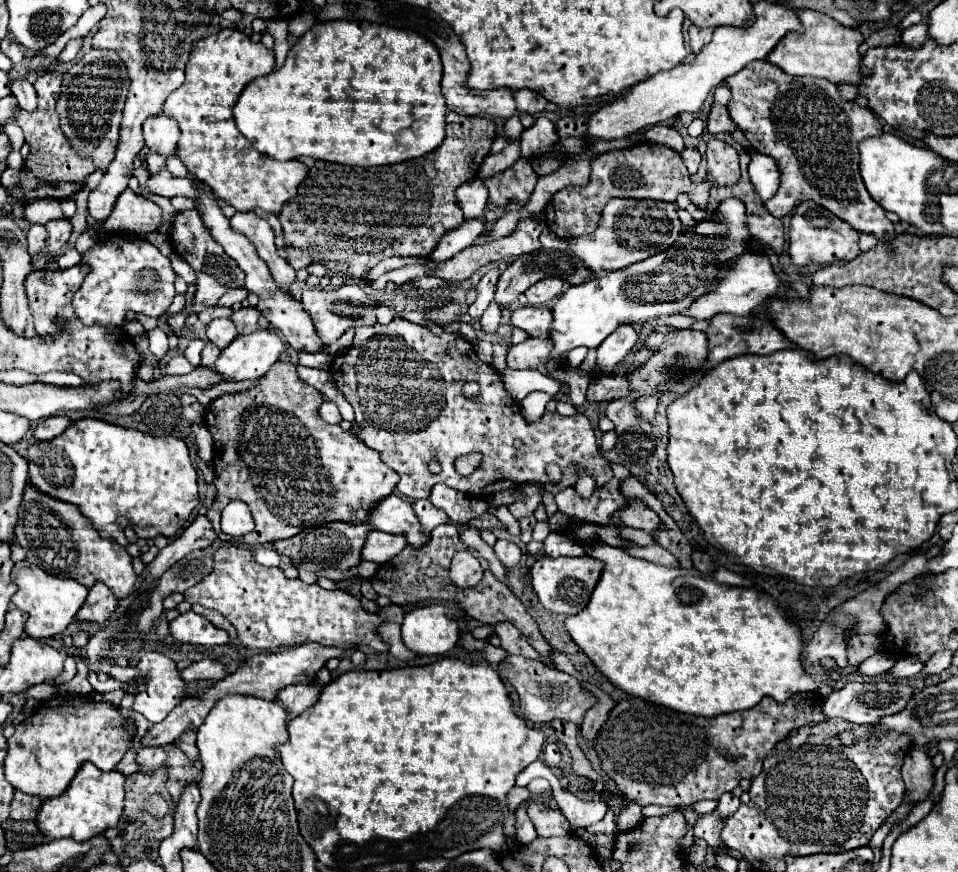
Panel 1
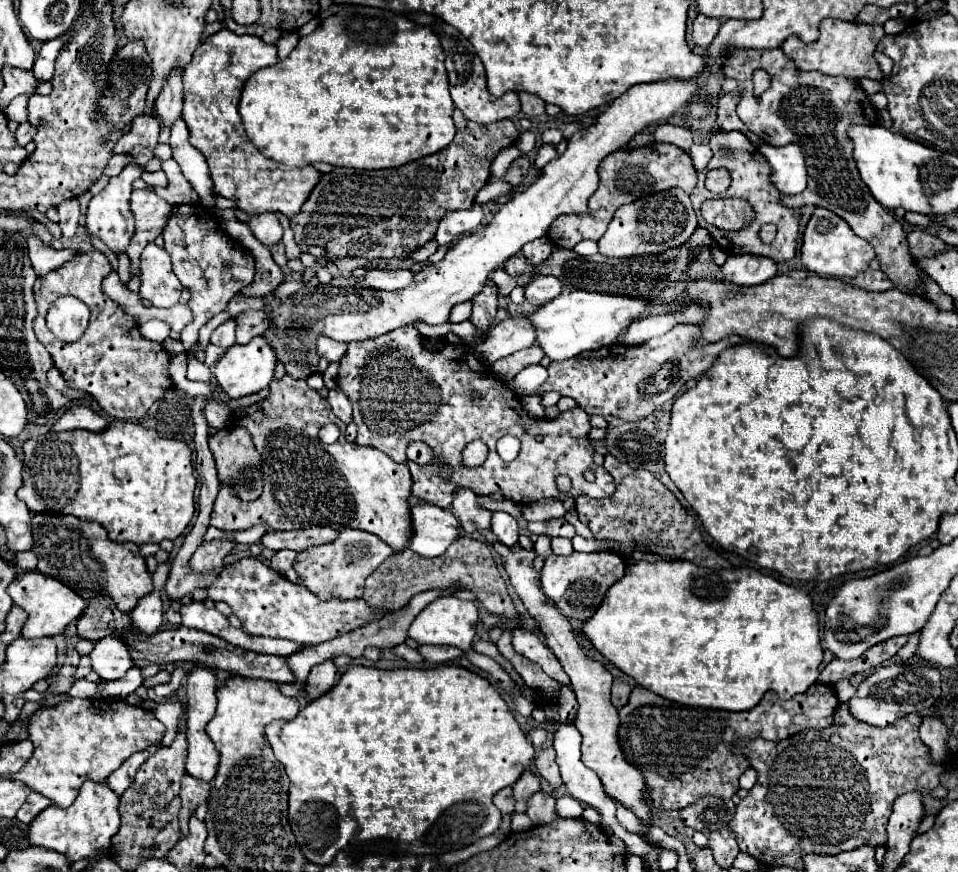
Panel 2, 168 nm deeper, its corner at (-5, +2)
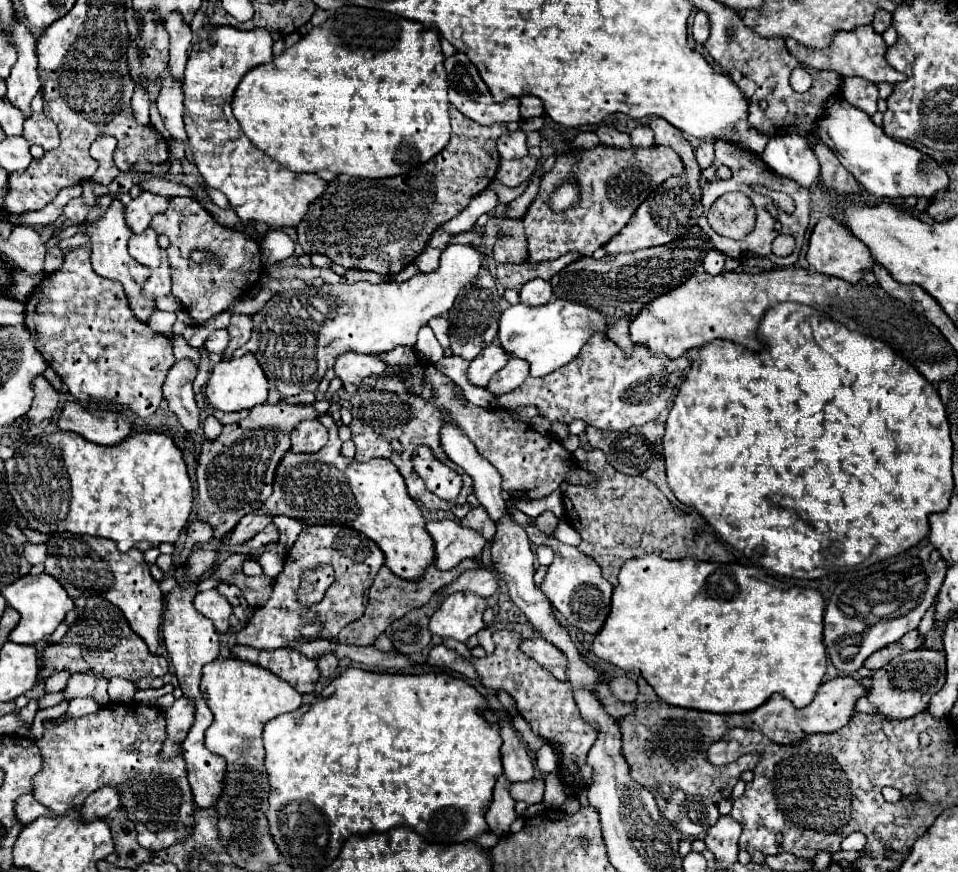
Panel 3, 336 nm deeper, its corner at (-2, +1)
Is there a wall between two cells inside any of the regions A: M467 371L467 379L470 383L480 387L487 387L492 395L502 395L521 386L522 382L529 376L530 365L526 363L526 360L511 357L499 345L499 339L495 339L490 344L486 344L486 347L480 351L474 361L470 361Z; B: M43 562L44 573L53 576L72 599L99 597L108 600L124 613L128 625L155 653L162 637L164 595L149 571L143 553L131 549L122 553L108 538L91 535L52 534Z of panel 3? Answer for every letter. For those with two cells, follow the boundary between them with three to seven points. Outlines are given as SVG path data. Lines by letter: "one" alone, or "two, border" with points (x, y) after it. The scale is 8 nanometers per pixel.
A: two, border (510, 356), (507, 362), (491, 377), (486, 384), (487, 386)
B: one

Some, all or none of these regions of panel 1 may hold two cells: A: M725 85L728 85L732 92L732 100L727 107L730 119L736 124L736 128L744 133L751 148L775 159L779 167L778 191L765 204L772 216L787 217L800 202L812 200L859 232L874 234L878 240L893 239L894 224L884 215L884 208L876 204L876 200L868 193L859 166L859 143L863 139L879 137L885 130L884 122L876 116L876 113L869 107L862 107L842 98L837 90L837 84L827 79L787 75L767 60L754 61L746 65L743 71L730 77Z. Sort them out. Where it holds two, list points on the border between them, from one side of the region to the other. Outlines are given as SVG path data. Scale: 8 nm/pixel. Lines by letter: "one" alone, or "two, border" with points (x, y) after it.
A: one

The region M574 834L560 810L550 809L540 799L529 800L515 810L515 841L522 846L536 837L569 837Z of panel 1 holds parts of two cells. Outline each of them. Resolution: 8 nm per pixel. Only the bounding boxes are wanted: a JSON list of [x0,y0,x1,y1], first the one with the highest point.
[[527,799,574,837],[515,803,538,846]]

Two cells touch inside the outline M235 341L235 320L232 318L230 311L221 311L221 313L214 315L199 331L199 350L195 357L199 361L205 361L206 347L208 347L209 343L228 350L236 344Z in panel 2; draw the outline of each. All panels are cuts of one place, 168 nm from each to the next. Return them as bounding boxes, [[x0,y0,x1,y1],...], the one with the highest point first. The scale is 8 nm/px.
[[195,310,232,361],[210,318,236,349]]

